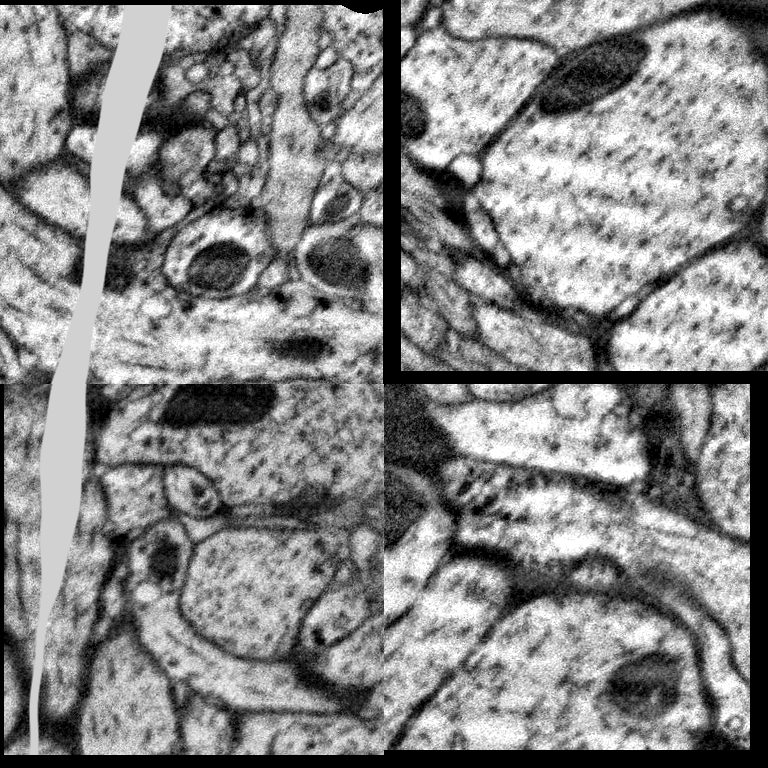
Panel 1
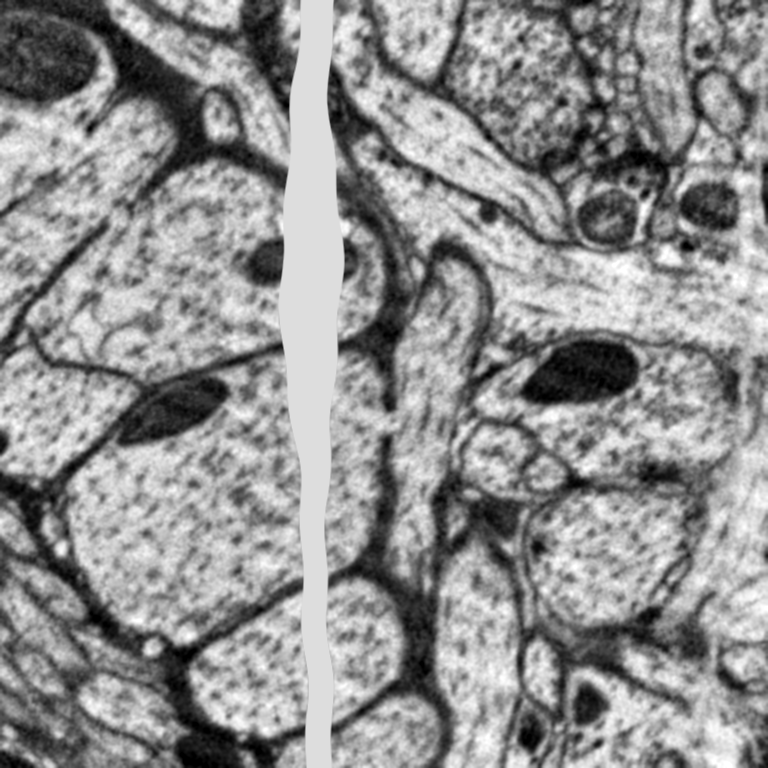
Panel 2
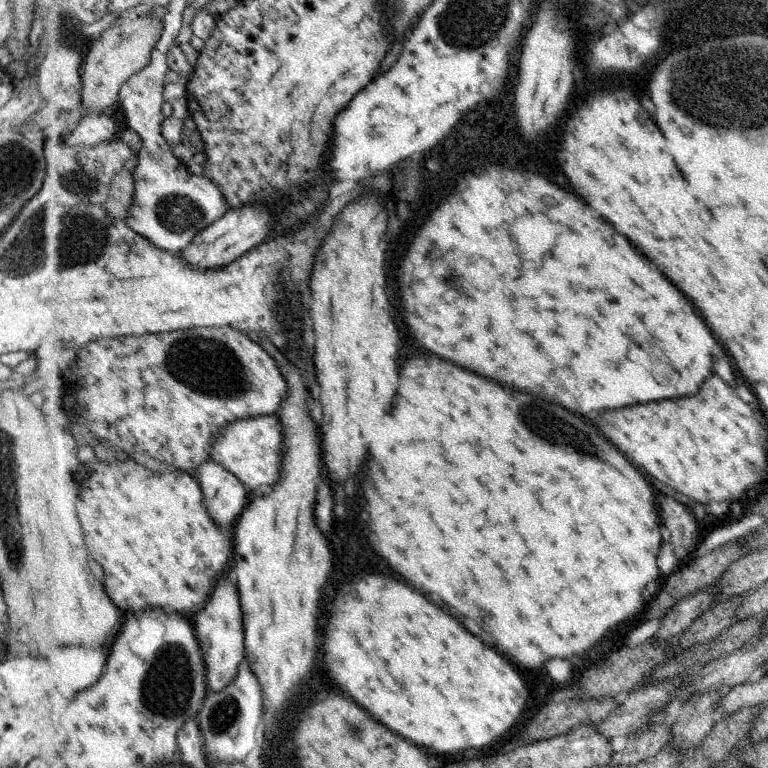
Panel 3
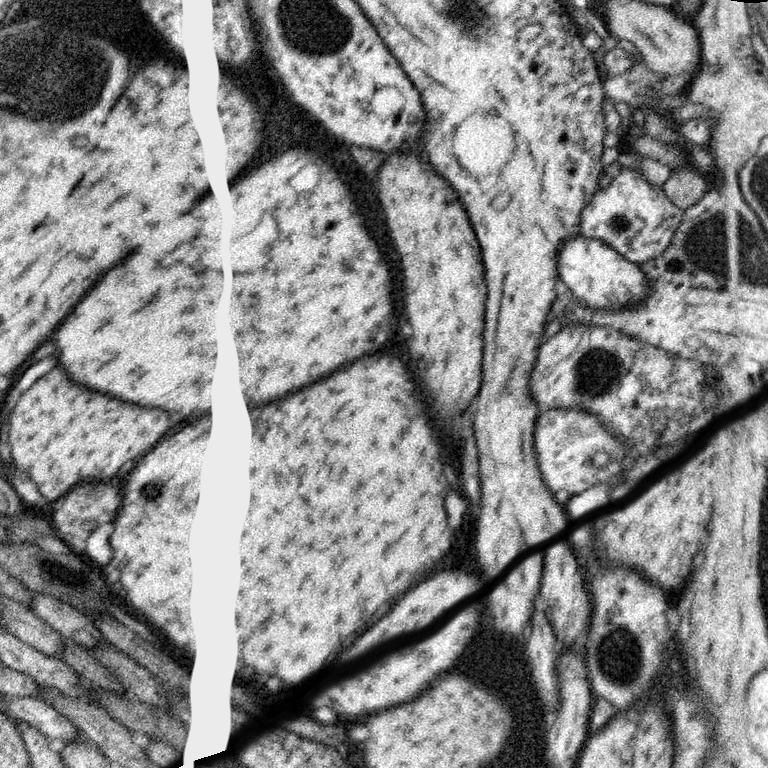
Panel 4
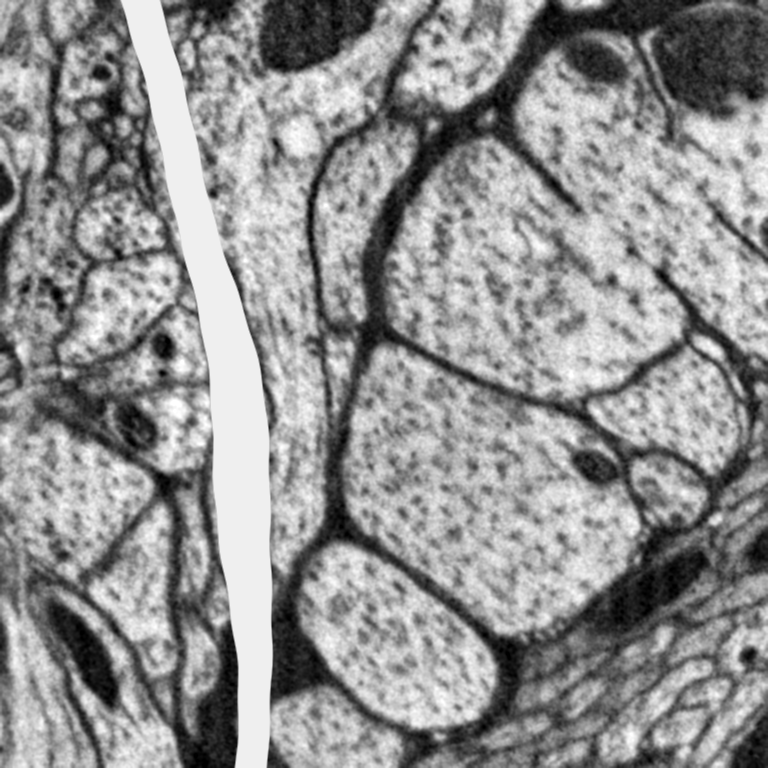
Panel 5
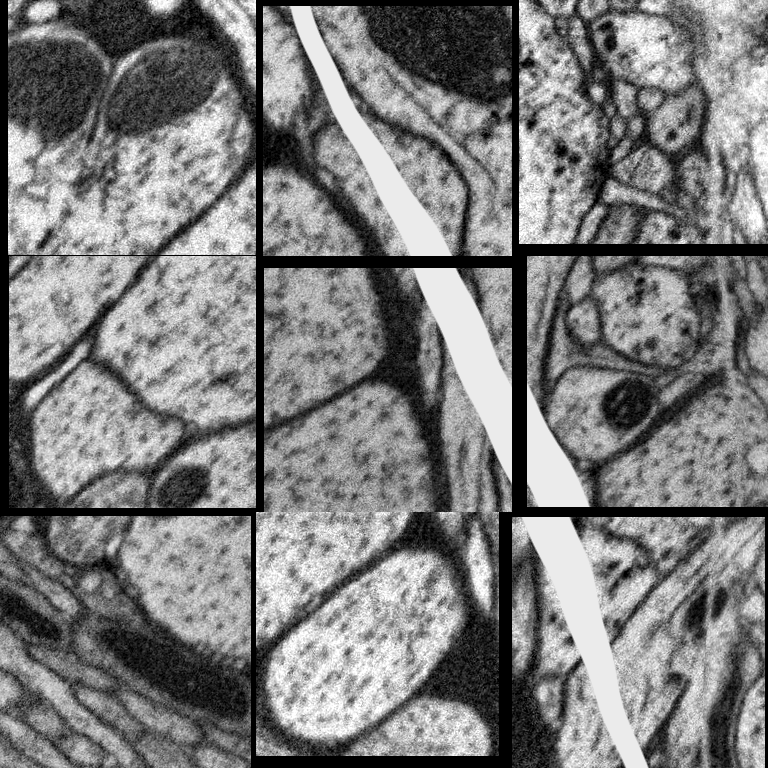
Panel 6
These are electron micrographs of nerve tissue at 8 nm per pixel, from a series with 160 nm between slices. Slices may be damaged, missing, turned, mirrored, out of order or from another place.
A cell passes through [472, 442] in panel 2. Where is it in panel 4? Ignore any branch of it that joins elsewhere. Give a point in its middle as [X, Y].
[574, 449]

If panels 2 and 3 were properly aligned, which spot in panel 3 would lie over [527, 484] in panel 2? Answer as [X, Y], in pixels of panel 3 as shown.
[246, 485]

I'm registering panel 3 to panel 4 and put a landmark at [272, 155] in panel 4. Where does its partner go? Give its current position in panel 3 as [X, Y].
[506, 151]

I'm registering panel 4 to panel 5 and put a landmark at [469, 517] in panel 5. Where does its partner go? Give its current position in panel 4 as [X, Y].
[346, 534]

